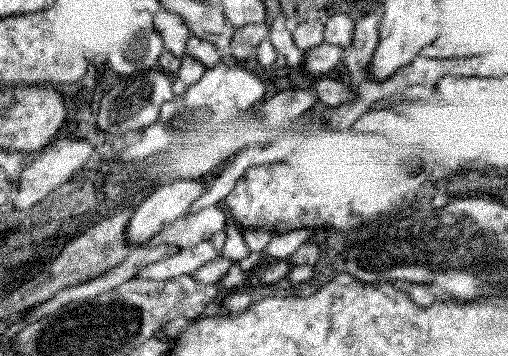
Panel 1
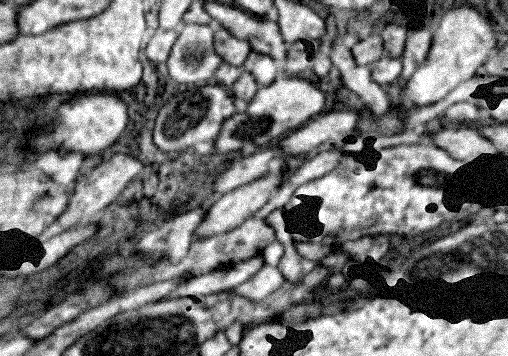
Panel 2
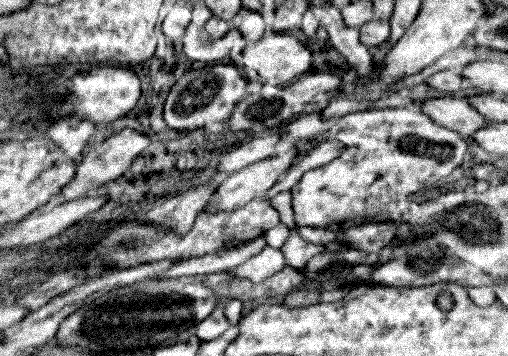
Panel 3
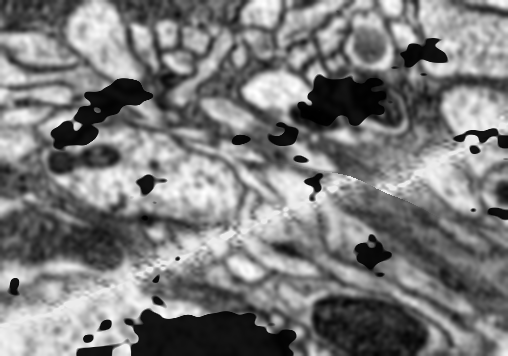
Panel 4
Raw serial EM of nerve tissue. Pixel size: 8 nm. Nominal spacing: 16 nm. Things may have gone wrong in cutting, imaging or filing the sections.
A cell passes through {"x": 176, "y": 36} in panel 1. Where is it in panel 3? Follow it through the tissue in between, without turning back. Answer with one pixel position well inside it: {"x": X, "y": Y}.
{"x": 225, "y": 6}

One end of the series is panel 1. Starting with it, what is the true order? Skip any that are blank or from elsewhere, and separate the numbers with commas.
1, 4, 2, 3

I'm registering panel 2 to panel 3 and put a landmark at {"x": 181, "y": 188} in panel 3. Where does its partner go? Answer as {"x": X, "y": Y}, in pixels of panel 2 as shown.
{"x": 175, "y": 211}

